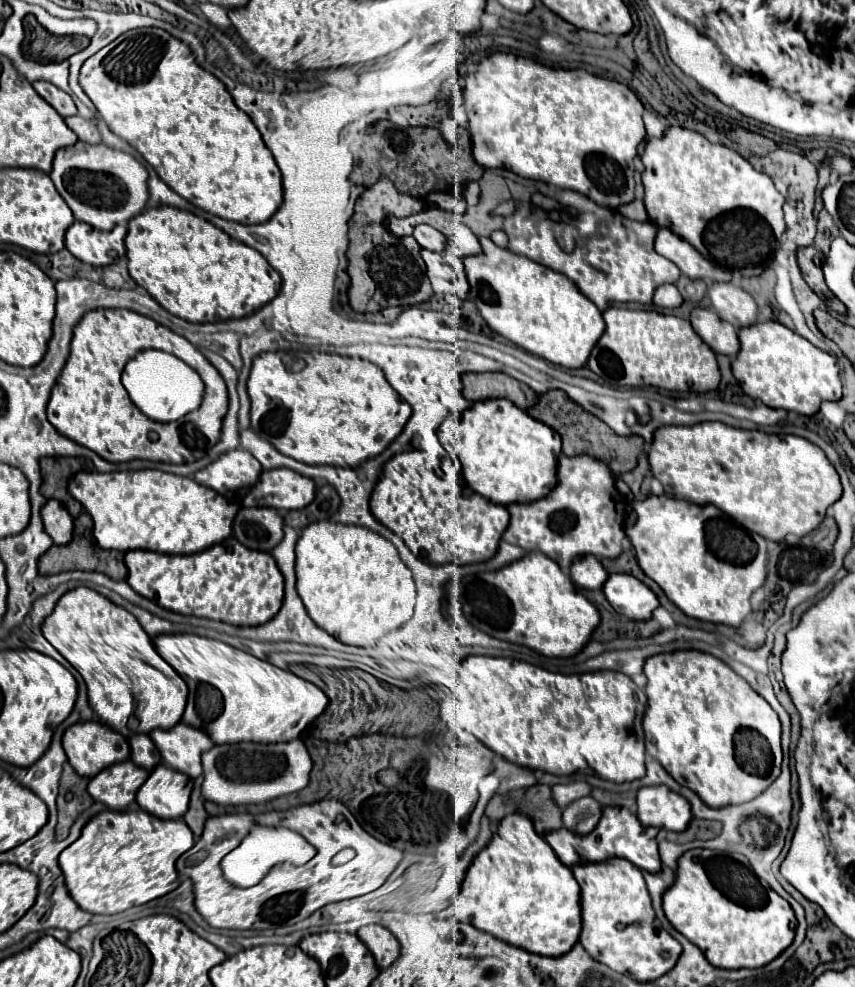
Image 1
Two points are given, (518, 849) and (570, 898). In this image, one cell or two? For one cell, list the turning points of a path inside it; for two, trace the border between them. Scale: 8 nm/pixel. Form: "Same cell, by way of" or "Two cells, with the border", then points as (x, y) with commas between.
Same cell, by way of (533, 860)

